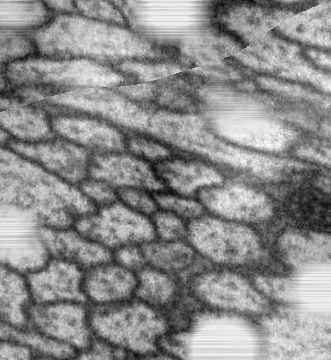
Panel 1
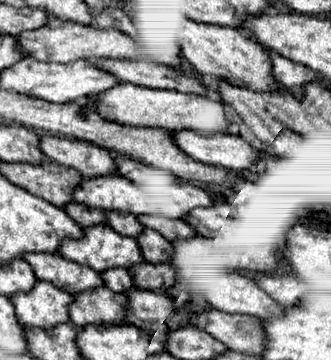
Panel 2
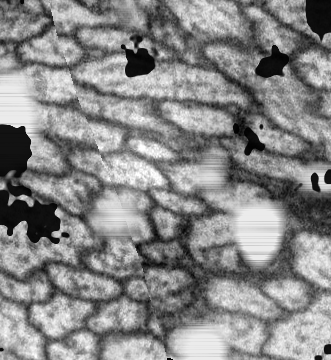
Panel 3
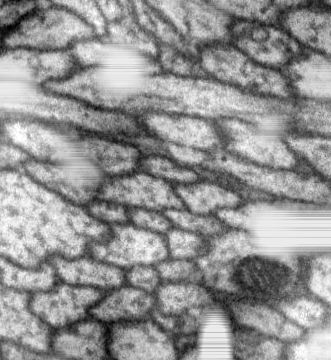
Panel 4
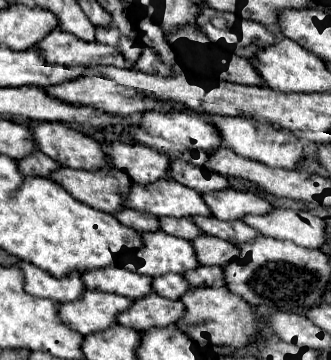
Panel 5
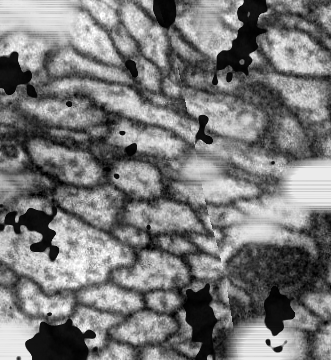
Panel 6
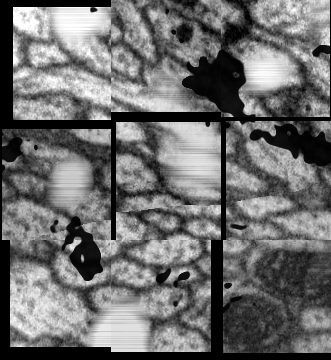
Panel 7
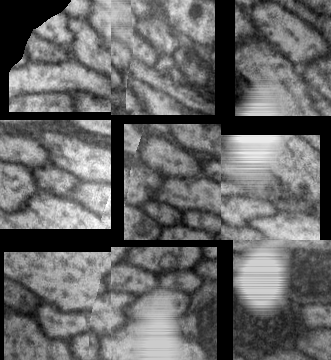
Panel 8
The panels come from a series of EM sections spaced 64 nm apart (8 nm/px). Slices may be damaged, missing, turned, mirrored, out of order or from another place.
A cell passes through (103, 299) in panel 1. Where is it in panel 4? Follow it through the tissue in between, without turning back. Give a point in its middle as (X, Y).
(129, 304)

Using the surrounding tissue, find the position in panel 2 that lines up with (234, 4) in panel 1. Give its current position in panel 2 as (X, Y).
(244, 9)

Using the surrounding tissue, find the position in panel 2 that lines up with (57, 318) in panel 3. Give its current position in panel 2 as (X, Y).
(46, 313)

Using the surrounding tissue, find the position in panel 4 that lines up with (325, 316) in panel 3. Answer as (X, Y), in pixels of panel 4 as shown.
(330, 332)

